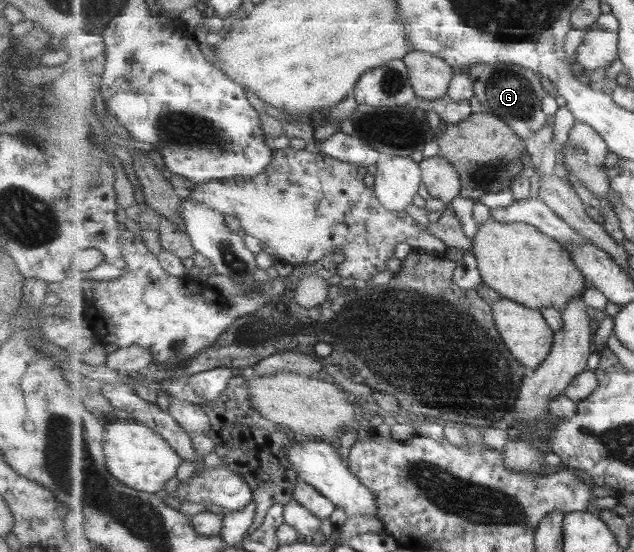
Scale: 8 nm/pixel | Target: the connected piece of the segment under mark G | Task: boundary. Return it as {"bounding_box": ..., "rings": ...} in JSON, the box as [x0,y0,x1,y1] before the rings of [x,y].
{"bounding_box":[469,63,548,138],"rings":[[[512,63],[476,64],[469,69],[474,81],[475,97],[480,102],[480,109],[502,118],[515,130],[520,138],[530,138],[548,124],[548,115],[542,110],[546,92],[542,88],[538,73]]]}

